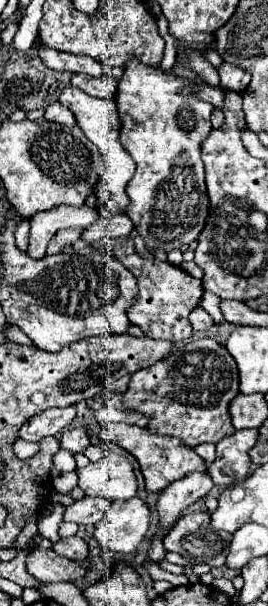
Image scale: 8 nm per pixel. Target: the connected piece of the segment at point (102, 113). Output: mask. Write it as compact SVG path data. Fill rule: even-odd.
M68 85L64 89L64 93L60 95L60 103L64 107L68 107L74 117L76 117L76 123L78 127L84 131L84 135L102 151L104 155L104 161L106 161L106 173L102 175L102 183L98 183L98 203L96 203L96 209L98 211L106 211L110 215L120 215L120 213L126 213L128 209L128 195L124 193L126 189L126 183L132 179L134 175L134 169L136 169L136 163L132 161L132 157L126 153L126 149L122 147L120 143L120 117L118 117L118 107L116 107L116 101L114 99L96 99L72 85Z

